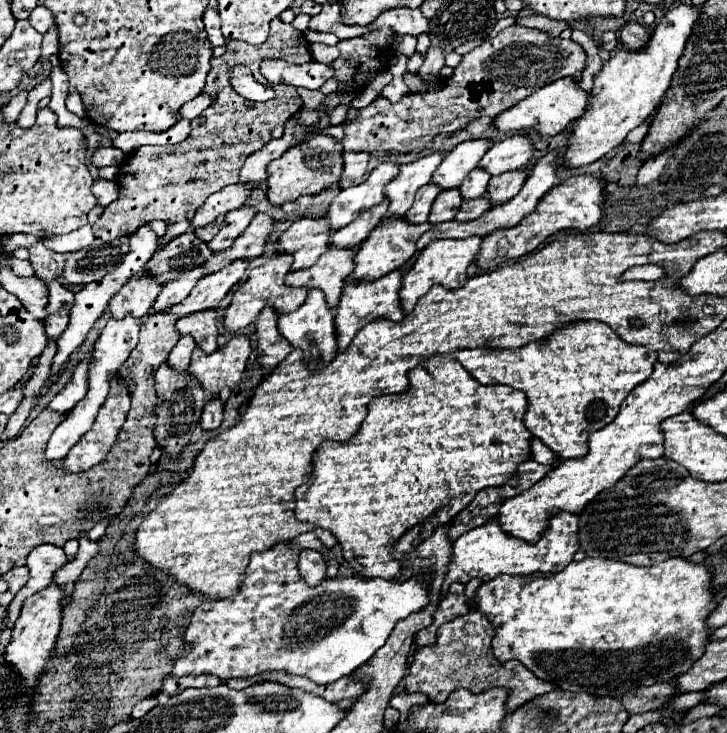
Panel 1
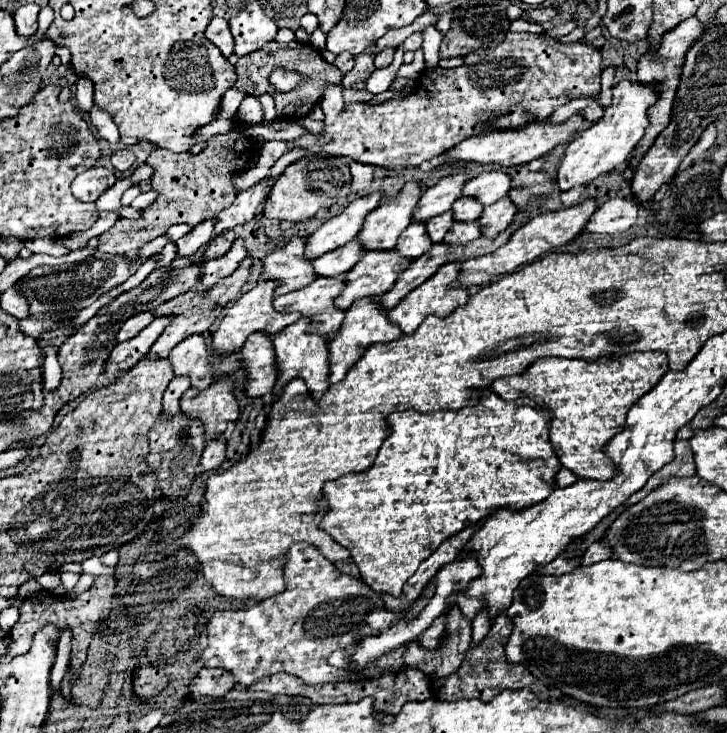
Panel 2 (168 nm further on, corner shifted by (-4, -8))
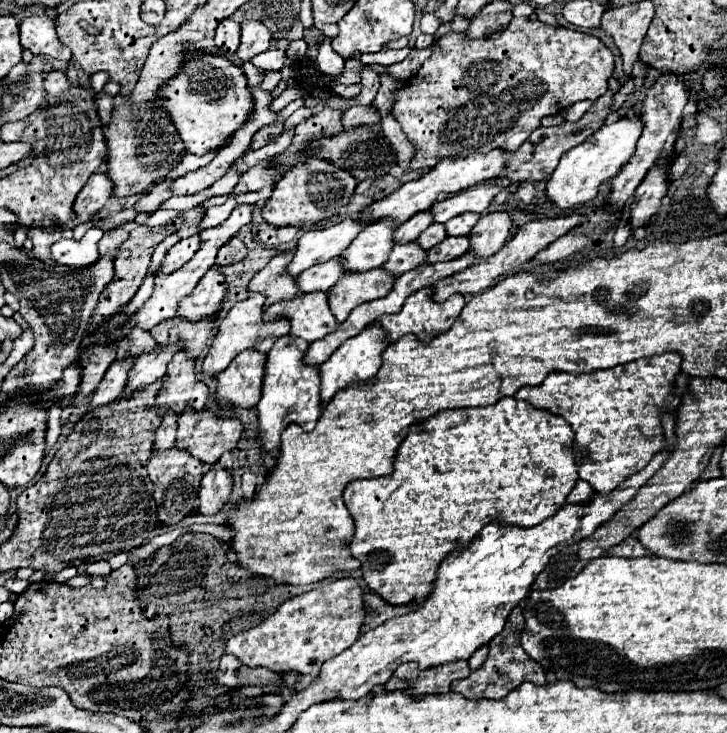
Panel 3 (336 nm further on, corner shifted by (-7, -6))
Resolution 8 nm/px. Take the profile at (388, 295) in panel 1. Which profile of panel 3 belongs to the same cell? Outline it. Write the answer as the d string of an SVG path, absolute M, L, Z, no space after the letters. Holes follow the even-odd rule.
M372 324L370 328L362 330L354 340L346 340L342 348L338 348L338 352L334 352L334 356L322 364L318 370L320 370L320 402L322 402L322 408L326 408L326 404L334 398L334 394L338 390L344 390L348 388L352 382L364 382L364 380L370 380L374 378L374 374L380 370L380 364L382 364L382 352L386 348L386 332L380 330L378 324Z

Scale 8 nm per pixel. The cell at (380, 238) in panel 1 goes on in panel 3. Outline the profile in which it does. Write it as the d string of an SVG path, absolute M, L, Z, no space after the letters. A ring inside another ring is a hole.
M378 268L378 272L366 272L366 276L342 276L328 292L328 306L336 322L342 324L360 304L384 298L390 292L394 280L396 278L384 268Z

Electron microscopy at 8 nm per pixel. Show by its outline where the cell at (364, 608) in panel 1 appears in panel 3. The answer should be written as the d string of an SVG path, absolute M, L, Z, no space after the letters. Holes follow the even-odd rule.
M338 578L322 588L284 602L262 624L236 634L228 640L226 652L234 654L246 666L264 666L272 672L296 670L316 678L320 666L344 652L358 640L360 624L366 616L362 610L362 588L354 578Z

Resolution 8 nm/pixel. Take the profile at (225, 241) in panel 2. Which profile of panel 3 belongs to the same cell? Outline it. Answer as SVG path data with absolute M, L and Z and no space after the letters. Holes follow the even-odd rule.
M232 238L230 242L226 242L222 246L222 250L218 252L216 256L216 266L228 266L228 264L236 264L236 262L242 262L246 258L248 250L246 246L242 244L242 240L238 238Z

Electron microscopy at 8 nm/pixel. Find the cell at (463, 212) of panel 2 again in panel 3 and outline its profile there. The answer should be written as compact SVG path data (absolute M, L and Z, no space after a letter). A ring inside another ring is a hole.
M466 212L462 216L456 216L454 220L444 224L446 226L446 234L448 236L468 236L478 220L480 220L480 214L474 214L474 212Z

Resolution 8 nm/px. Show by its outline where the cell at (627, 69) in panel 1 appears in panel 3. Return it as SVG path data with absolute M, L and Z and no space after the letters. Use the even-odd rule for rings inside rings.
M622 118L616 124L602 126L598 132L594 132L594 136L590 136L590 140L586 140L584 144L564 152L558 168L552 172L550 180L546 182L546 198L562 210L596 198L598 186L604 180L614 178L622 170L622 166L630 160L630 156L636 150L636 142L640 138L640 132L642 132L642 120L640 118L638 120Z

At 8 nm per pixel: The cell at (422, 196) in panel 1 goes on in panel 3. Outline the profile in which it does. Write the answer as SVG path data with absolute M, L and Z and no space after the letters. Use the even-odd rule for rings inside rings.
M416 242L410 244L396 244L390 252L390 258L384 262L384 270L390 272L390 276L402 276L408 270L414 270L416 266L424 264L426 252L422 248L418 248Z

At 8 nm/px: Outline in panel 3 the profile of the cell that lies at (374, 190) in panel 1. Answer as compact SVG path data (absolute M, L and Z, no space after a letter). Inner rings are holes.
M346 218L336 226L330 226L324 230L310 230L302 234L298 240L294 258L286 266L286 272L296 278L306 268L340 256L346 250L346 246L350 246L350 242L358 236L360 230L362 230L362 222Z

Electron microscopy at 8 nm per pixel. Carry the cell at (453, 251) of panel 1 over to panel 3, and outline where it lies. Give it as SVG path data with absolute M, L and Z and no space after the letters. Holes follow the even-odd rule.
M422 288L422 292L414 292L414 296L406 298L406 302L404 302L404 306L402 306L402 310L398 314L394 314L394 316L380 316L378 318L382 330L386 332L386 340L388 342L396 342L396 340L400 340L406 334L414 334L418 340L428 342L430 338L434 338L434 336L438 336L442 332L448 332L452 328L454 320L458 318L460 310L466 304L464 296L454 294L446 302L432 302L430 296L432 296L432 288Z

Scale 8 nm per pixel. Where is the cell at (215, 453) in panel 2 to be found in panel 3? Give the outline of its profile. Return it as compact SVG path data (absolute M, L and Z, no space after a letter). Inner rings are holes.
M214 464L214 468L210 468L202 478L198 512L214 516L224 508L224 504L230 498L230 492L232 492L232 476L220 464Z

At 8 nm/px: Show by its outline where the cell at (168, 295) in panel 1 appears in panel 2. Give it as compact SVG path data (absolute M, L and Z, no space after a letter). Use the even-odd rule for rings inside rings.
M157 316L147 328L143 328L135 338L119 342L109 360L107 360L107 378L111 380L111 374L121 374L123 370L129 370L131 366L135 366L135 362L139 362L139 358L143 358L151 344L161 336L163 328L171 322L171 318L175 316Z

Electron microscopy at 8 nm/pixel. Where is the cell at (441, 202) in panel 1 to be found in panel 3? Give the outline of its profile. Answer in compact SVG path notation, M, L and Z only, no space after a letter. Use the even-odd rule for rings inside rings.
M430 224L420 236L418 236L418 246L424 248L424 250L430 250L432 246L440 244L440 240L446 238L446 230L444 230L444 224Z

